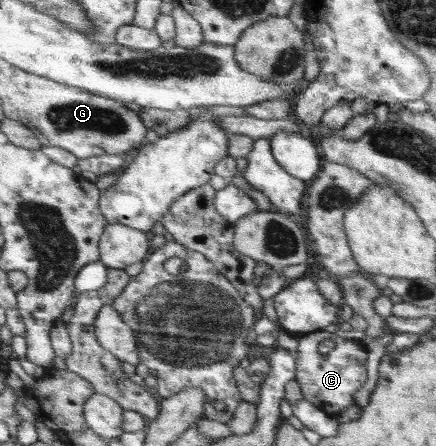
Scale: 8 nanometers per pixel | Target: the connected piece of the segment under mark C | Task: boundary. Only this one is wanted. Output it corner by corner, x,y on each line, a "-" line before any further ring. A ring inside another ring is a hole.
323,329
300,337
298,342
295,380
300,385
303,399
331,417
337,417
346,411
348,406
355,404
355,392
366,382
367,352
354,340
338,337
335,333
-
326,340
332,340
334,348
321,354
318,352
318,344

